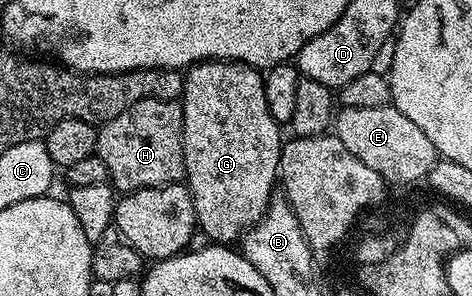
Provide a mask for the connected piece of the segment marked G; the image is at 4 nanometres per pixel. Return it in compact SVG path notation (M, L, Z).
M201 60L199 61L199 63L191 65L191 67L186 69L185 72L185 79L183 82L183 95L181 97L181 103L183 105L183 153L185 154L185 170L187 171L185 183L187 189L191 192L191 197L193 198L193 210L195 211L195 223L197 225L198 231L202 233L202 235L204 232L204 234L208 236L206 239L216 244L226 244L228 246L234 245L236 241L238 241L240 237L242 237L244 232L250 232L251 229L254 228L255 225L263 219L263 215L265 214L267 205L270 204L273 199L273 193L271 193L271 191L273 191L274 188L276 191L277 181L280 179L279 159L281 158L281 154L283 153L285 136L282 136L282 134L279 133L282 132L281 125L275 121L275 119L273 118L273 114L269 114L269 102L265 102L265 86L263 85L263 77L264 73L260 71L260 69L250 68L248 64L242 64L241 62L237 62L236 60Z

